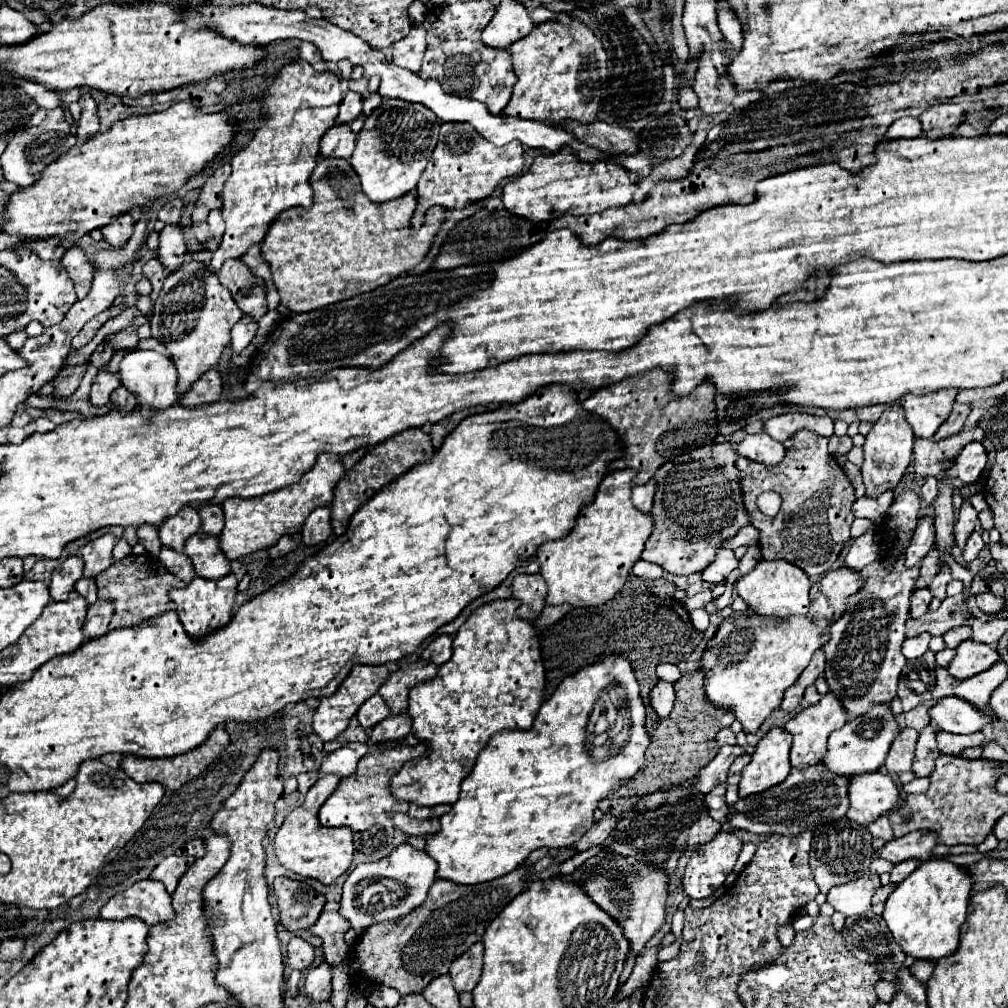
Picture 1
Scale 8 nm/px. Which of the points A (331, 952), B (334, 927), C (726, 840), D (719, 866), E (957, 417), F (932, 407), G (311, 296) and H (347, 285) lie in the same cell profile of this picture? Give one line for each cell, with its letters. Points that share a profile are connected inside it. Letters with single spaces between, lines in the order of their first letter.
A B
C D
E
F
G H

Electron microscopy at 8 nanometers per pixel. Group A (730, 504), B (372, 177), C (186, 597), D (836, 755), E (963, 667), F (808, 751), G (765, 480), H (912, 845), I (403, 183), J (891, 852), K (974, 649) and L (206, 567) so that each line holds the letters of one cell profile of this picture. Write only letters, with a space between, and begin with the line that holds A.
A
B I
C
D
E K
F
G
H J
L

